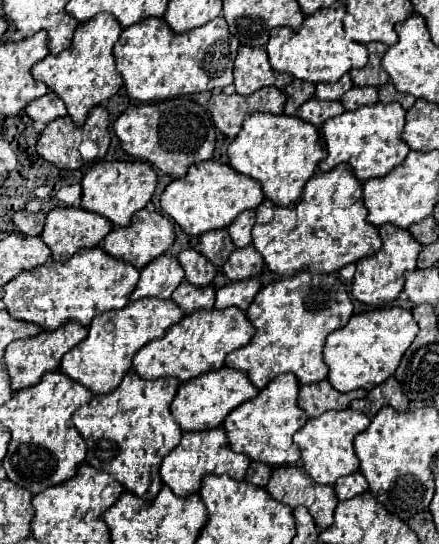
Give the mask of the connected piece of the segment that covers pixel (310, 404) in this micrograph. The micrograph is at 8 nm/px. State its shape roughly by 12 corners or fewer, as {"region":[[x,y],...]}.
{"region":[[328,380],[300,386],[298,404],[314,418],[344,410],[366,390],[338,392]]}

